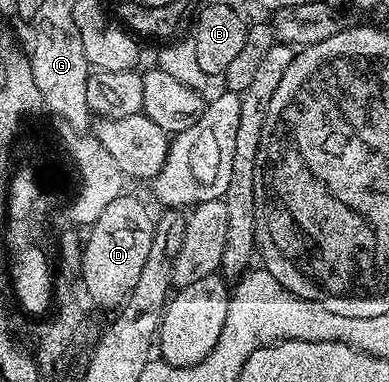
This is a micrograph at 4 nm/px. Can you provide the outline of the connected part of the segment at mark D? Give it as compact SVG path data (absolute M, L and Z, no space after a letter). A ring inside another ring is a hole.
M123 193L105 207L104 213L100 213L94 223L89 224L90 236L84 239L80 251L80 268L82 283L96 306L114 309L125 303L130 290L140 278L144 261L148 261L155 222L155 216L146 212L140 200L133 199L129 193Z

